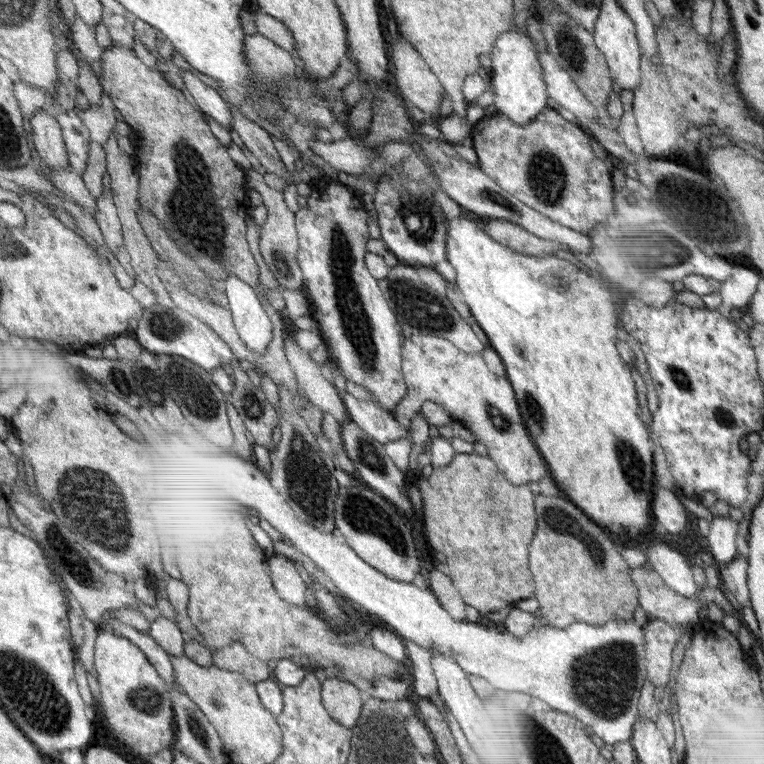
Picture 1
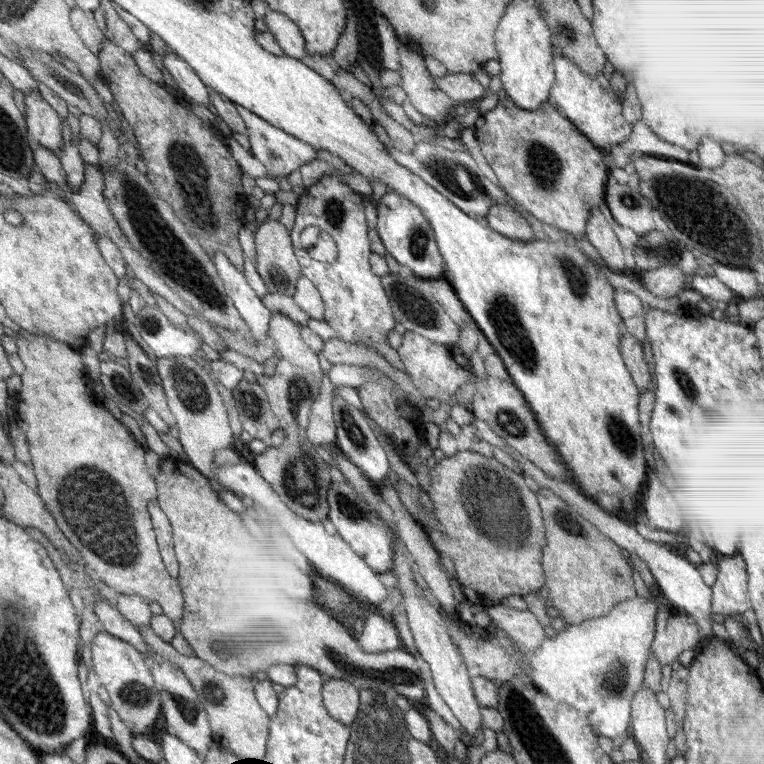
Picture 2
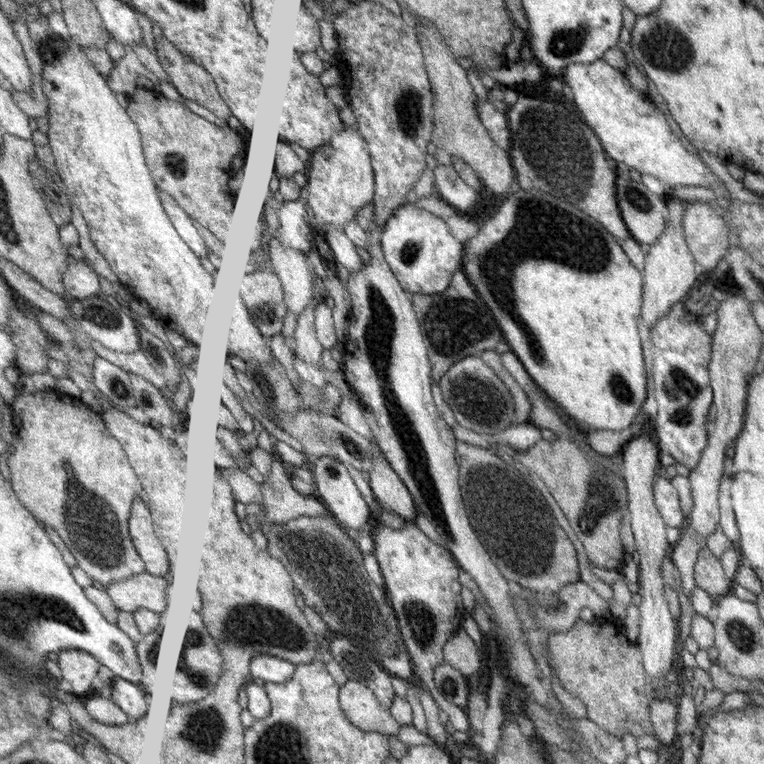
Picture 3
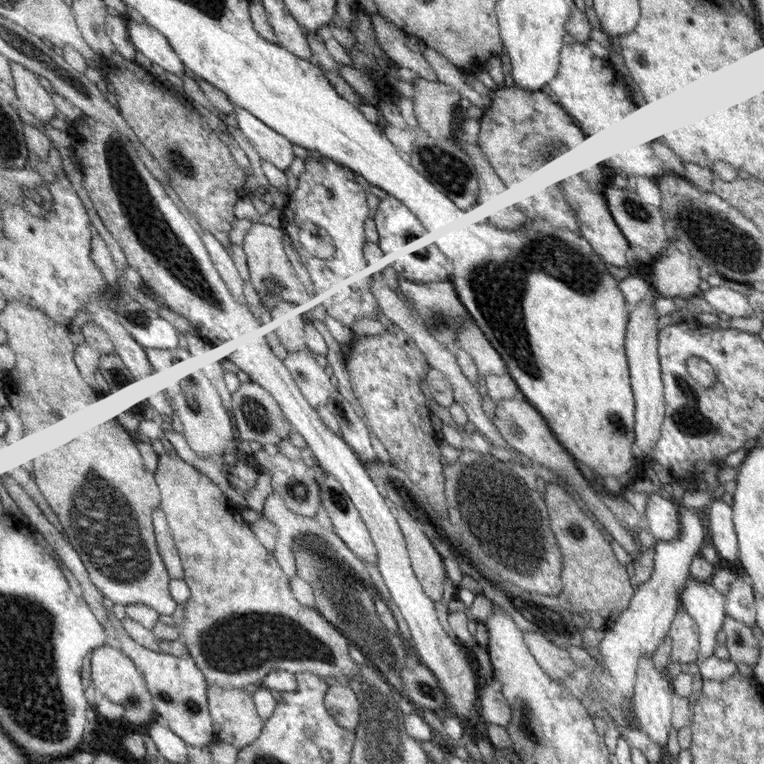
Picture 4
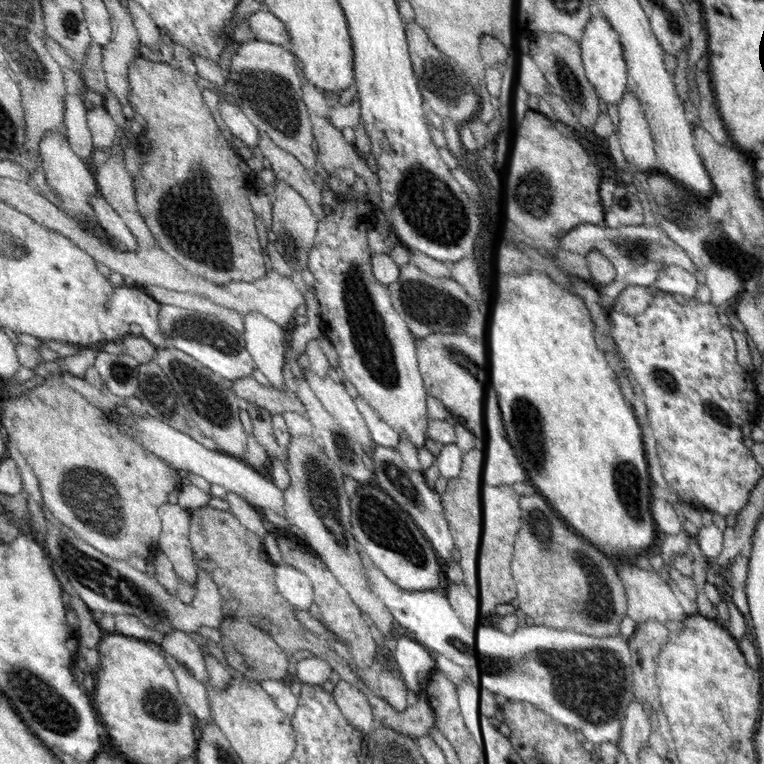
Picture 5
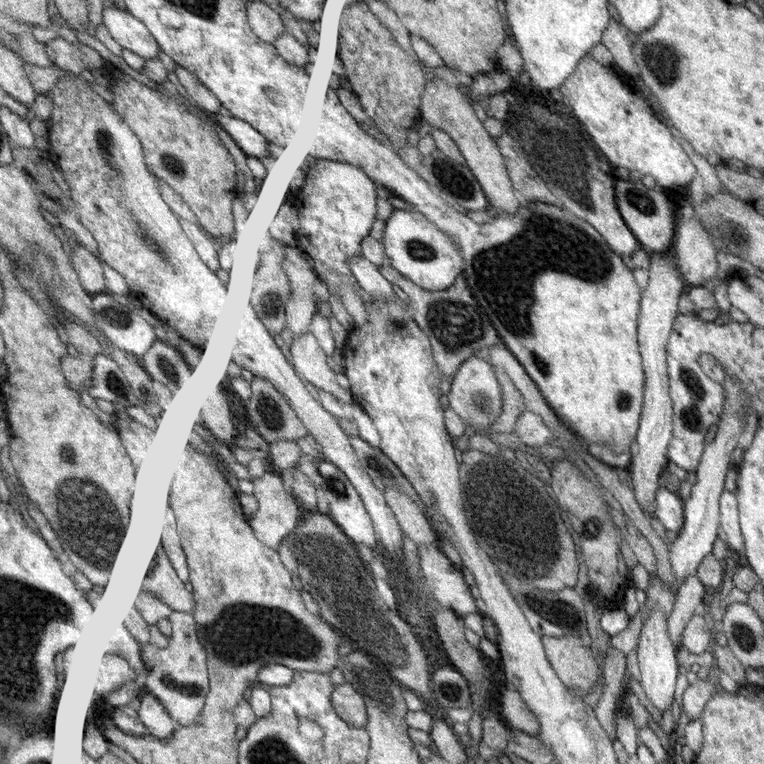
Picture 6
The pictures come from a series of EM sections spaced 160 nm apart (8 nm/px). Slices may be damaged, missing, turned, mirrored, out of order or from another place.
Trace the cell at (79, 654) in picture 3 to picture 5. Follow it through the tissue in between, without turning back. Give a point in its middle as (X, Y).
(137, 691)

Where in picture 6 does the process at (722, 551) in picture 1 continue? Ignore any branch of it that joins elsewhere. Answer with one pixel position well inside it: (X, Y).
(728, 512)

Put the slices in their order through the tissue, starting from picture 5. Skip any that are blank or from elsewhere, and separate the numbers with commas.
5, 1, 2, 4, 6, 3

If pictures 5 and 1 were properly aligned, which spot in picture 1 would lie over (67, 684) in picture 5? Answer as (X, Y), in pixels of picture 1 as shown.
(64, 684)

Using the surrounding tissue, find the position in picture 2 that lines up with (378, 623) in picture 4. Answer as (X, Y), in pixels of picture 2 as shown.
(375, 617)

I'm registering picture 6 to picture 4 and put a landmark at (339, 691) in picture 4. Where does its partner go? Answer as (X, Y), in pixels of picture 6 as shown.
(346, 689)

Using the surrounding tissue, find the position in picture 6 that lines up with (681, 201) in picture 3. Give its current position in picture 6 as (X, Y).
(680, 203)

